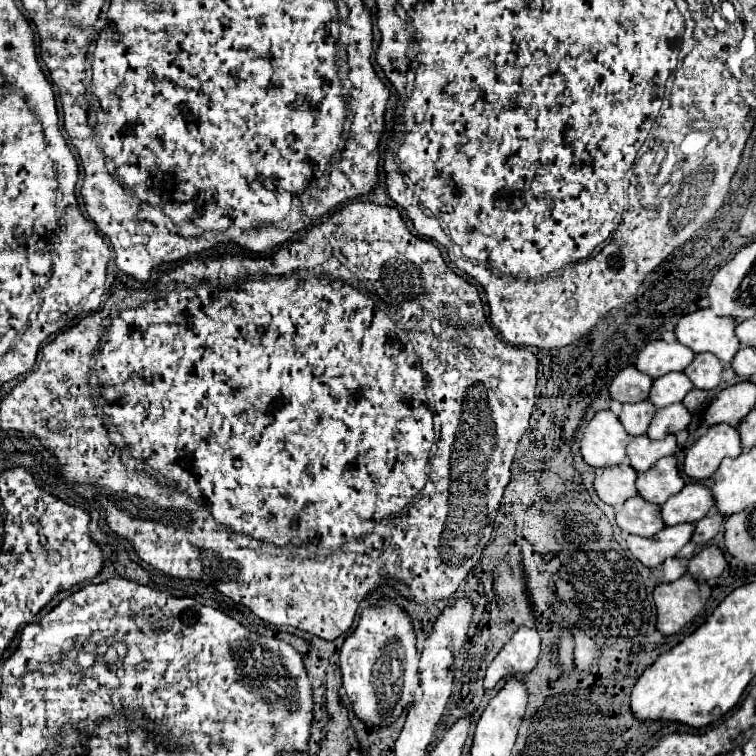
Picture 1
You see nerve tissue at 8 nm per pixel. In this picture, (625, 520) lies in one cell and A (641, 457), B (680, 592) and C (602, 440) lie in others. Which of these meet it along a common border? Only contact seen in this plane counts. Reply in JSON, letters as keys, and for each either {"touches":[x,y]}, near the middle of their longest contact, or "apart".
{"A":"apart","B":"apart","C":"apart"}

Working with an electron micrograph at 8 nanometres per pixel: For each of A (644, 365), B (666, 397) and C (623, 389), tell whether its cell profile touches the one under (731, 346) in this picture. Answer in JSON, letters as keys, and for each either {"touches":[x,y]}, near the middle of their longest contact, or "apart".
{"A":{"touches":[686,346]},"B":"apart","C":"apart"}

